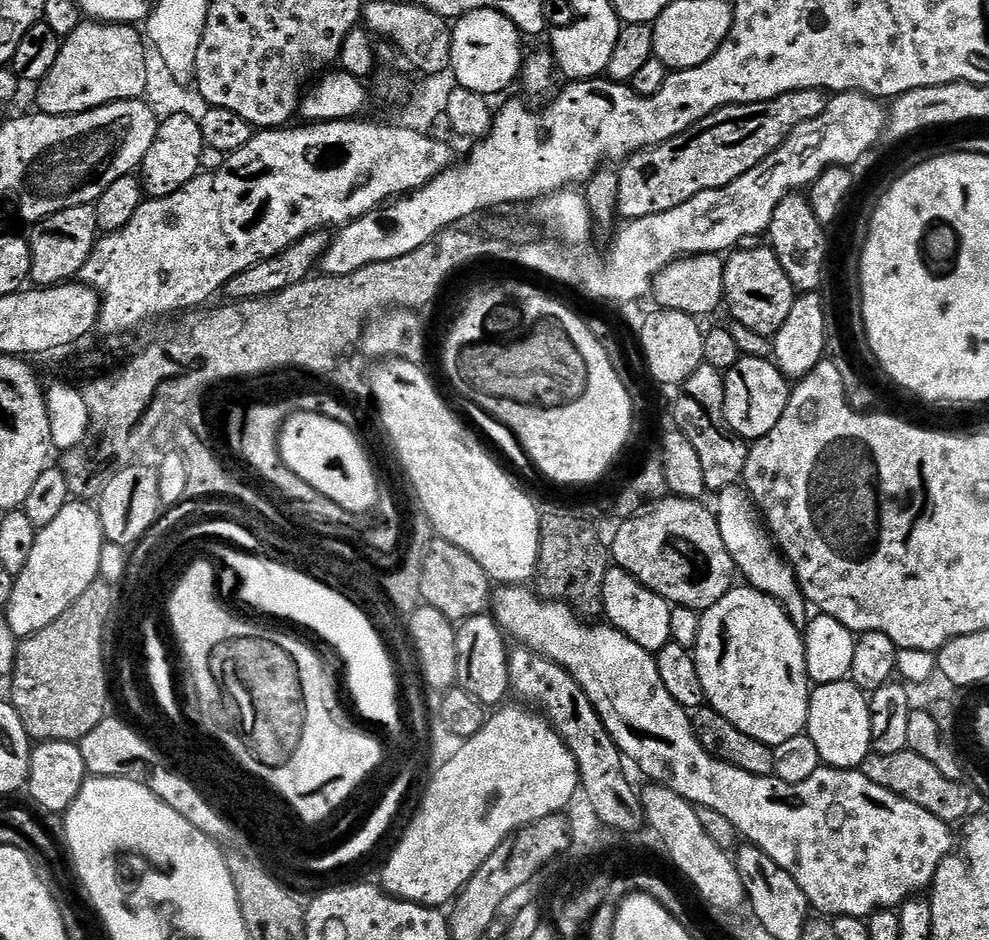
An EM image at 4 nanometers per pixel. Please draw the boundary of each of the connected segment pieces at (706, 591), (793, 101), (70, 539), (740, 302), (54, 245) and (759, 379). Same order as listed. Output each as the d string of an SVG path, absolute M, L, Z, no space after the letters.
M665 498L651 510L631 519L625 519L617 530L616 537L610 540L610 556L615 567L626 570L635 580L641 580L651 592L678 608L703 610L714 606L734 586L738 569L722 542L722 530L716 521L716 513L700 500Z
M811 88L810 90L798 90L787 92L773 100L766 102L754 102L753 104L735 104L718 109L714 114L702 118L690 130L662 142L657 148L645 148L643 152L635 152L633 156L623 161L620 171L620 193L618 194L619 215L625 221L646 218L654 214L662 214L666 210L674 210L674 206L682 206L690 198L702 194L706 190L724 188L730 182L742 178L758 162L762 162L802 122L810 122L826 110L829 97L821 89Z
M70 502L66 510L58 513L58 518L50 522L50 526L39 529L36 533L34 551L30 553L30 558L26 561L26 567L20 571L14 582L14 594L10 594L10 602L6 606L6 615L10 630L17 636L33 636L38 630L50 626L54 618L62 618L78 598L82 598L82 593L86 591L86 586L90 586L101 575L102 550L106 543L100 513L95 507L88 504L76 504Z
M741 247L725 259L724 298L735 323L771 338L776 335L782 322L786 322L790 306L794 306L798 293L790 278L786 278L786 270L782 270L782 262L778 262L771 247L763 247Z
M95 204L70 206L66 210L58 210L58 214L50 214L44 220L35 221L36 228L30 235L32 246L32 279L33 285L52 288L56 284L67 284L79 277L82 266L86 266L86 258L90 258L92 248L97 242L100 227L96 217Z
M741 355L740 361L724 373L726 390L726 422L746 442L762 439L774 426L788 405L789 381L771 359L763 356Z

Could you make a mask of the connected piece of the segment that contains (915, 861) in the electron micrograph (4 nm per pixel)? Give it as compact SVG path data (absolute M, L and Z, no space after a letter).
M519 584L497 587L490 608L496 623L511 639L513 636L523 647L533 648L547 660L553 660L576 679L597 714L604 719L610 738L614 738L621 753L631 763L633 760L648 775L649 781L665 784L691 804L718 810L718 814L730 818L737 833L747 843L755 844L779 868L792 875L802 894L806 894L809 905L820 911L817 913L828 918L867 918L873 912L899 909L901 904L923 893L920 892L923 888L924 891L931 889L940 865L953 855L953 829L949 825L922 810L922 806L914 806L914 802L904 800L890 790L882 790L882 786L874 786L874 782L859 770L821 766L806 778L806 782L791 784L777 780L775 775L755 776L713 758L692 731L691 715L674 702L670 690L662 686L662 674L658 674L655 655L642 650L638 642L626 638L626 634L617 628L604 622L585 622L575 608L558 600L546 600L531 587Z

